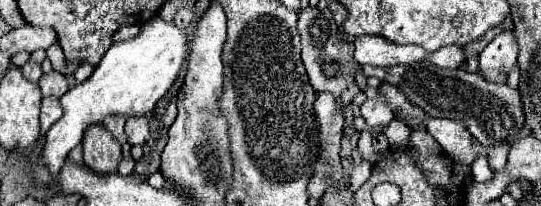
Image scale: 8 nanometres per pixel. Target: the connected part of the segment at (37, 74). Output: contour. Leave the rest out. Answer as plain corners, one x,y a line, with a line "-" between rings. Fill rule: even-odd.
32,59
22,67
22,73
24,73
24,77
26,77
26,79
30,79
30,81
34,81
34,83
38,83
38,79
42,77
40,65
38,65
38,63
34,63

